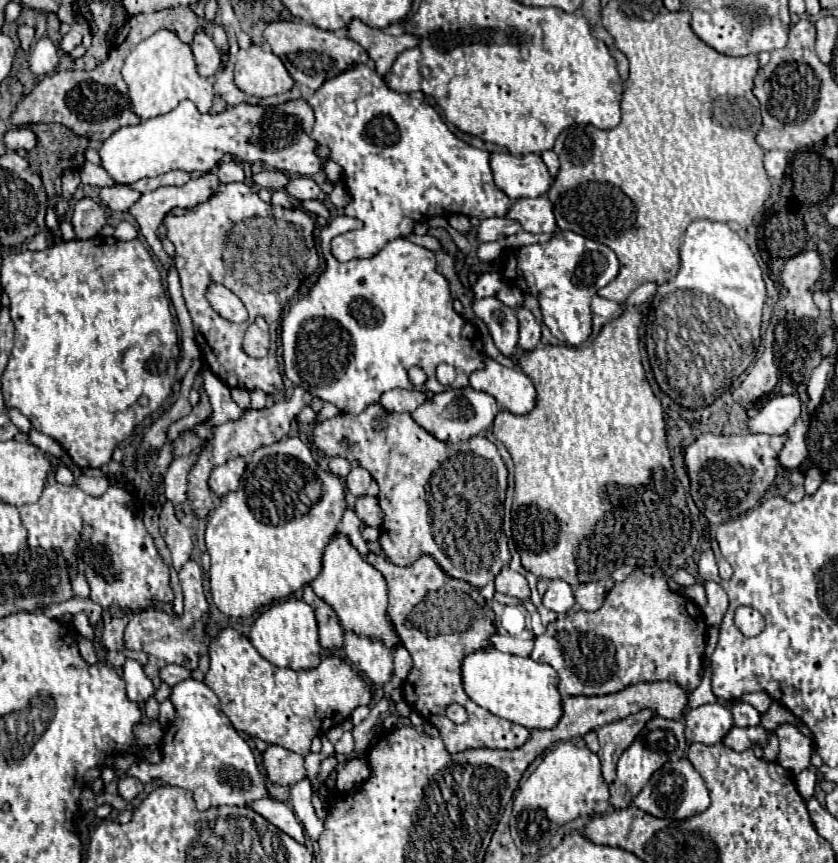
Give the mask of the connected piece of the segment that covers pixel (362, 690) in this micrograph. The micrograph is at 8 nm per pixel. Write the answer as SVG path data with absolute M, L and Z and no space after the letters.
M225 628L211 640L209 658L211 666L205 684L221 700L221 708L235 730L301 756L311 752L311 740L315 736L339 726L357 706L371 702L367 682L339 656L327 656L317 668L295 672L267 662L251 646L249 638L233 628Z

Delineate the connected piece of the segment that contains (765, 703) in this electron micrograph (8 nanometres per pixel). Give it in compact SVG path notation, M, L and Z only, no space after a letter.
M755 692L755 694L745 694L741 700L749 702L751 706L755 706L755 710L759 710L759 714L765 714L771 706L771 698L765 692Z

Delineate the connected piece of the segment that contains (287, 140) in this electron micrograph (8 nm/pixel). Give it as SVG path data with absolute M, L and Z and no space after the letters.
M303 98L291 100L291 102L283 102L279 106L253 106L253 104L239 104L233 106L231 110L223 110L219 114L201 114L193 102L183 100L175 110L163 114L163 116L155 116L149 120L143 120L137 126L127 126L117 130L115 134L111 134L101 150L101 166L109 172L109 176L119 182L119 184L131 184L137 182L141 178L147 176L159 176L171 170L185 170L185 172L209 172L225 154L231 154L233 158L237 158L239 162L261 162L267 168L275 168L281 172L287 172L289 176L313 176L323 168L321 158L317 156L317 142L311 138L311 130L315 124L315 114L311 110L311 106L307 106L307 102Z

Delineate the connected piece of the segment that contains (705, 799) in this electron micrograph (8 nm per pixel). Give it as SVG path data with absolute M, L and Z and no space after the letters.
M679 758L675 762L665 762L649 780L649 784L635 796L633 804L657 818L677 818L685 820L691 814L699 814L707 810L709 806L709 792L699 776L699 772L693 768L693 764L687 758Z

